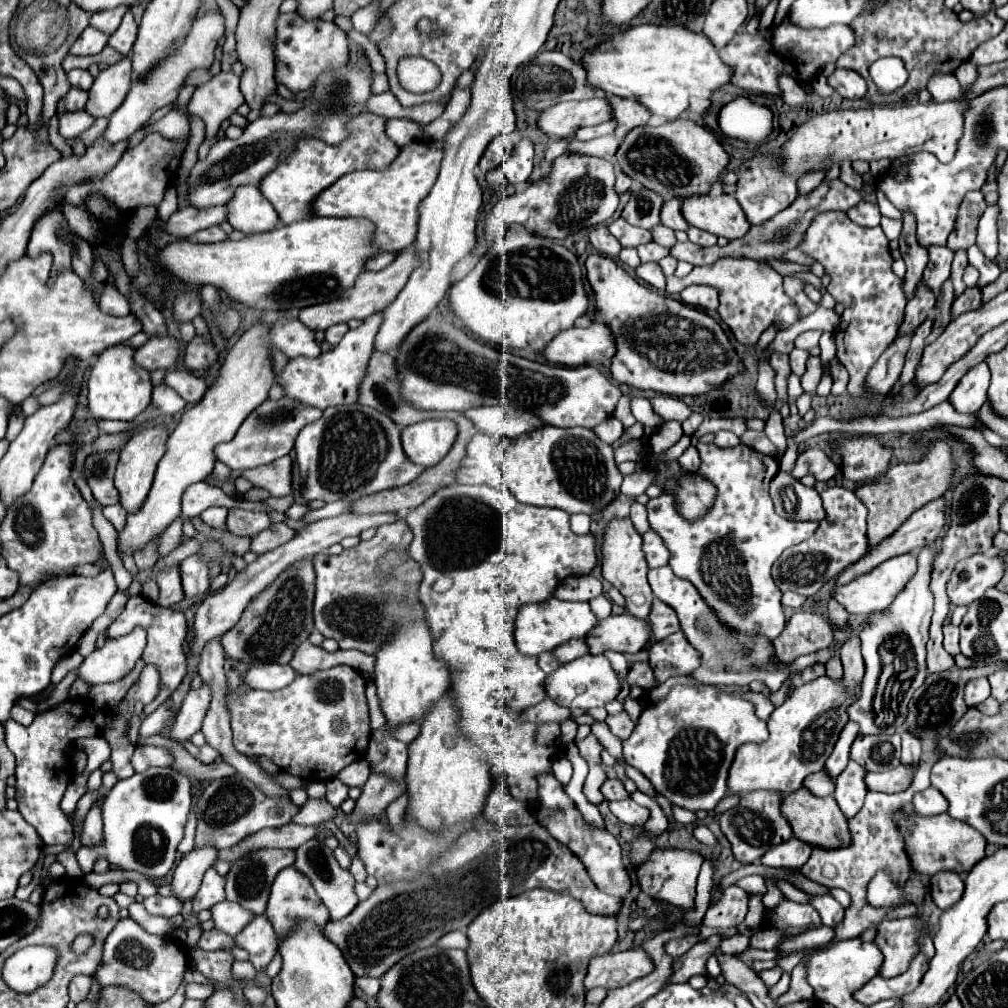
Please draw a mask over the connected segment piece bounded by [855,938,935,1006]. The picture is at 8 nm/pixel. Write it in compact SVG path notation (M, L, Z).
M919 938L921 942L921 952L917 954L917 958L911 962L909 970L901 976L894 978L883 978L883 976L875 976L873 980L869 980L869 984L865 984L861 990L857 990L855 998L865 1004L865 1006L871 1006L879 1000L885 1000L885 998L893 998L893 1000L899 1000L903 998L905 994L913 992L919 984L921 984L921 978L923 974L927 972L929 968L929 960L935 952L933 948L933 940L931 938Z

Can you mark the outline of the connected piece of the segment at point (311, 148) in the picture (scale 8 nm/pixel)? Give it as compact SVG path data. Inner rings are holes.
M369 112L355 116L353 120L349 120L349 132L351 132L349 140L337 146L329 146L313 136L297 140L289 160L283 160L273 172L269 172L269 176L265 176L265 180L261 180L259 184L261 194L273 204L273 208L277 210L279 218L285 224L311 216L309 206L315 200L315 196L329 188L341 176L355 170L383 170L399 154L397 144L393 144L393 140L385 136L385 118L381 116Z

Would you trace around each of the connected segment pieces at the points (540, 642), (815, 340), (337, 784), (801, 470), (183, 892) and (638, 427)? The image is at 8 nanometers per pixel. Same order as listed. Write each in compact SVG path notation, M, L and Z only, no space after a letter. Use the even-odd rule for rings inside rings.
M549 598L541 604L527 604L519 608L517 624L515 624L515 642L521 654L537 656L541 652L555 650L557 646L573 640L573 638L585 638L595 626L597 618L589 606L589 602L565 602L557 598Z
M809 330L800 334L795 340L795 347L803 350L810 350L819 345L819 340L823 332L819 330Z
M329 780L327 782L327 802L331 804L331 806L341 806L341 802L347 798L347 786L345 784L341 784L341 780Z
M811 448L811 450L801 452L801 454L797 456L797 460L795 460L793 470L791 470L791 474L793 474L795 478L801 478L800 482L808 487L815 485L815 478L827 482L827 480L835 478L837 472L839 472L839 466L835 466L835 464L831 462L831 458L829 458L823 450L819 450L819 448Z
M207 846L185 854L173 872L173 880L171 880L173 896L179 898L181 902L191 900L197 894L197 888L201 886L201 878L205 870L215 864L215 856L217 850Z
M635 423L631 428L624 430L623 436L612 446L614 449L619 447L625 440L637 439L644 435L644 428L641 423Z

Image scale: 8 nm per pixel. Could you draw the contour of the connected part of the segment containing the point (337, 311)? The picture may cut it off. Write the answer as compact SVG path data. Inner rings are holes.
M407 248L385 270L381 270L381 272L363 272L363 276L357 278L357 284L353 284L353 288L349 288L349 292L345 292L345 296L339 296L337 300L331 300L329 304L315 304L313 308L303 308L299 312L299 320L307 328L317 332L317 330L327 330L329 326L339 324L339 322L349 322L353 318L363 320L363 318L367 318L367 316L371 316L375 312L381 312L397 298L397 294L405 286L405 282L407 282L409 274L413 272L415 266L417 266L417 254L415 254L413 248Z

